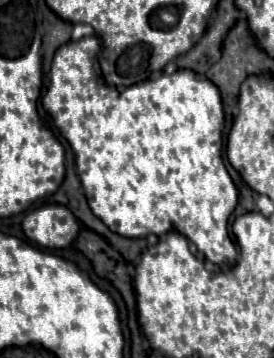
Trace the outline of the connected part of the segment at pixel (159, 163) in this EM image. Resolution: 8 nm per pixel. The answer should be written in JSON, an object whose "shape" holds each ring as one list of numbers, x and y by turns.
{"shape":[[96,35,62,45,54,55,50,87,42,99,44,109,74,149,78,177,92,213,122,237,180,231,208,261,220,267,234,265,238,251,228,237,228,217,238,203,238,191,222,161,224,107,220,89,210,79,198,79,190,69,178,69,156,81,118,90,98,81,100,76,94,69,98,53,100,41]]}

